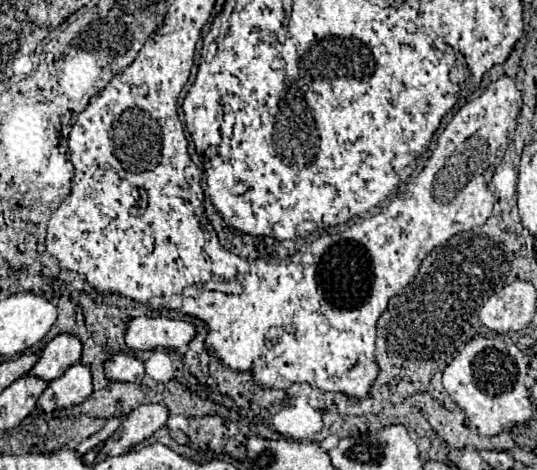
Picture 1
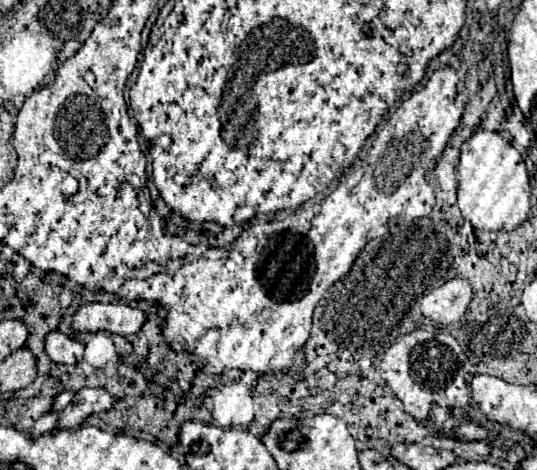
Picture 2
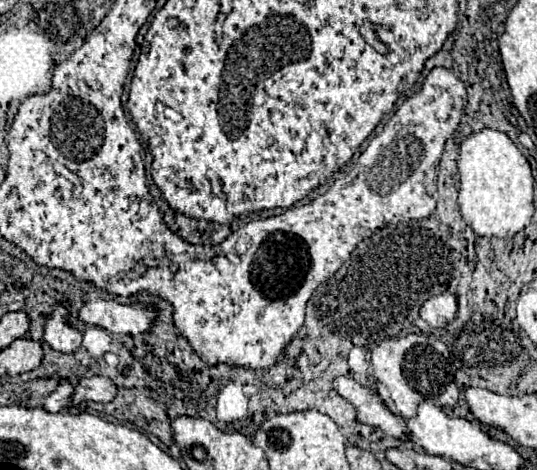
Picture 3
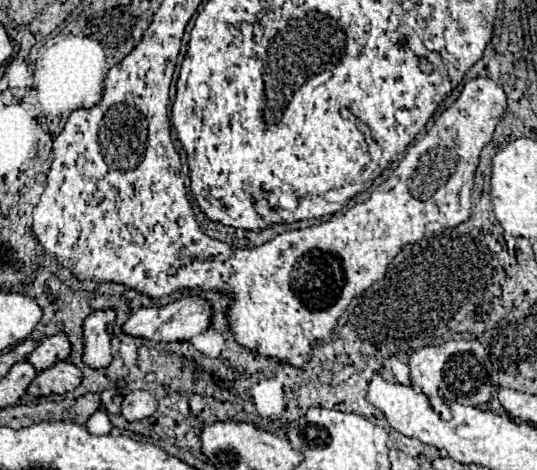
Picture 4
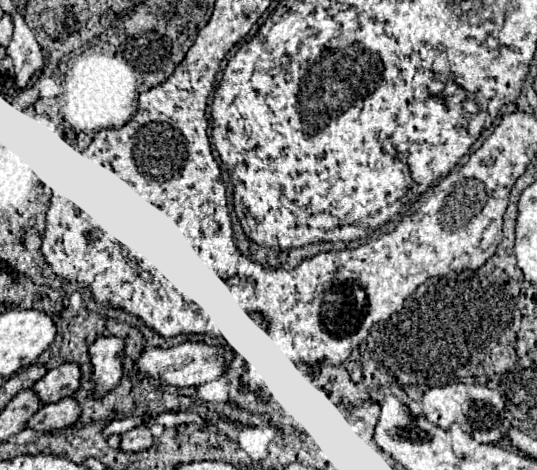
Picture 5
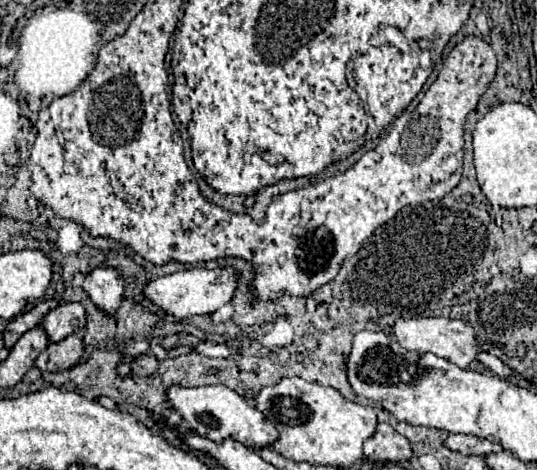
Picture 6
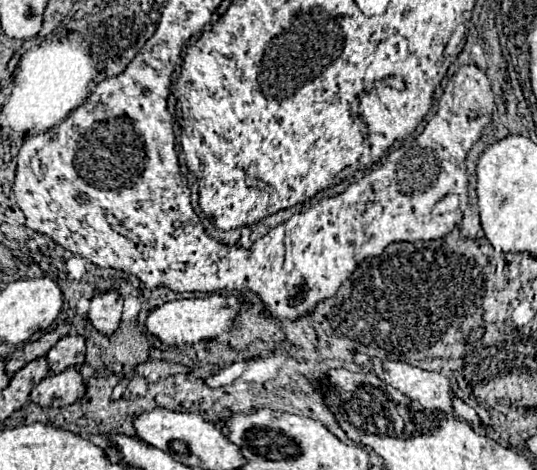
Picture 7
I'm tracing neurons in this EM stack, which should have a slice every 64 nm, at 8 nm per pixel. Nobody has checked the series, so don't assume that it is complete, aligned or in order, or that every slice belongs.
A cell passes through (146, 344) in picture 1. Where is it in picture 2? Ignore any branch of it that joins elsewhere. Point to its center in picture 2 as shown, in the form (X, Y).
(119, 319)

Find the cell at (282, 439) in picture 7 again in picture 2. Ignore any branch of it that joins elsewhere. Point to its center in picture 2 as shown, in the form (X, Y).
(316, 458)

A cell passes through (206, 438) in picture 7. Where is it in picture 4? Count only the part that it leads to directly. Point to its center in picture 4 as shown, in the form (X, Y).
(237, 448)

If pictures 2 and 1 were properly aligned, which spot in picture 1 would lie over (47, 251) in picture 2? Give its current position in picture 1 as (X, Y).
(106, 265)

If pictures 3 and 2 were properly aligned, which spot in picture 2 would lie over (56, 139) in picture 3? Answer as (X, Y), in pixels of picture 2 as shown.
(61, 137)

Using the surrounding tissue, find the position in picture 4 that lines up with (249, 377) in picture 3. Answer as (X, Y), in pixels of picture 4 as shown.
(289, 381)

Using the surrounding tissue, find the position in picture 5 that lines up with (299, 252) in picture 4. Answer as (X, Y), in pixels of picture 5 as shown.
(327, 280)

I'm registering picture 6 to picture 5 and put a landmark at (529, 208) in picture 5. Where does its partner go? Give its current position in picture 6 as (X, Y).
(487, 140)

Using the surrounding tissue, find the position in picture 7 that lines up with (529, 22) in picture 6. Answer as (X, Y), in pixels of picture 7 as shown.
(524, 58)

